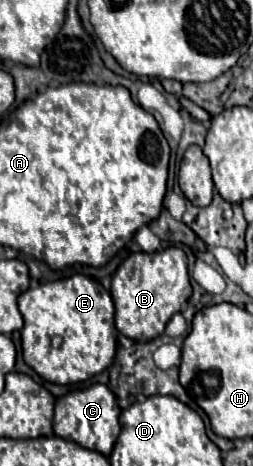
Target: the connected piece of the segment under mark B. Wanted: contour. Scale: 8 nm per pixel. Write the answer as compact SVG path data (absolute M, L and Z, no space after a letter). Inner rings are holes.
M170 246L158 252L134 252L116 270L110 286L114 300L116 328L136 340L148 342L164 332L166 322L180 312L182 304L190 298L192 286L188 276L188 260L182 248Z

